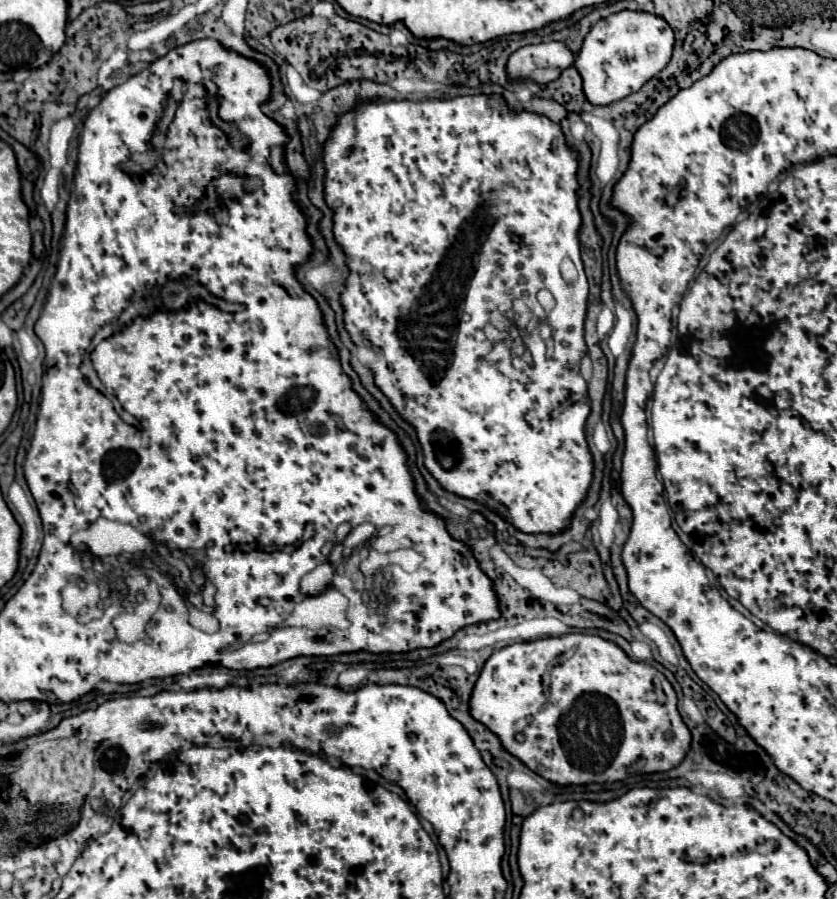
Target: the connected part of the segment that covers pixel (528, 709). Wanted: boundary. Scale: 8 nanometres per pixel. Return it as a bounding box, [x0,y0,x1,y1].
[471,633,691,787]

